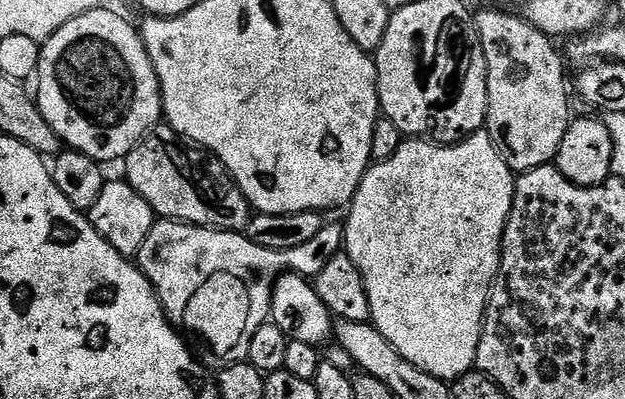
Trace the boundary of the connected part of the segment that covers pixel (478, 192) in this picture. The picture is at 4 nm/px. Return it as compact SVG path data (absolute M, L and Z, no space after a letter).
M476 133L467 139L462 139L460 143L450 145L440 145L423 137L411 137L399 146L397 153L393 153L393 157L380 163L372 162L371 166L367 168L357 193L351 199L343 229L343 246L346 255L353 261L353 265L357 265L357 269L365 281L365 293L369 293L371 323L379 330L381 337L385 337L385 341L389 341L389 345L393 345L395 352L401 357L405 357L405 361L417 365L417 369L421 369L433 377L454 381L475 367L477 345L481 341L483 332L483 319L487 316L487 300L491 297L491 286L495 284L495 278L499 272L499 258L503 252L505 225L509 221L509 213L513 209L515 181L516 176L486 133Z

